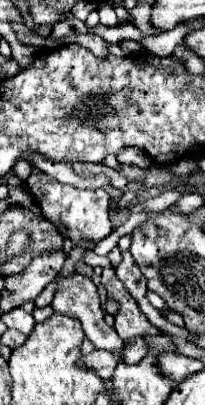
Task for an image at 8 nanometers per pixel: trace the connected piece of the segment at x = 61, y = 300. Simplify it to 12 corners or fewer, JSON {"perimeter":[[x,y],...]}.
{"perimeter":[[88,277],[58,281],[54,311],[78,319],[96,349],[122,357]]}

